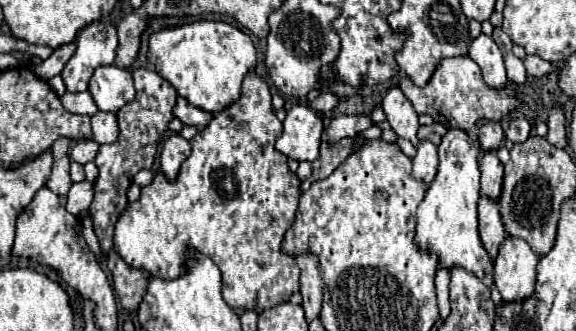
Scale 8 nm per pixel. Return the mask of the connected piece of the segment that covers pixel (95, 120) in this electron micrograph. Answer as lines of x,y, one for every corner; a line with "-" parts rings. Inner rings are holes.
97,111
91,117
91,127
93,127
93,139
97,143
115,143
117,141
117,115
115,113
105,113

